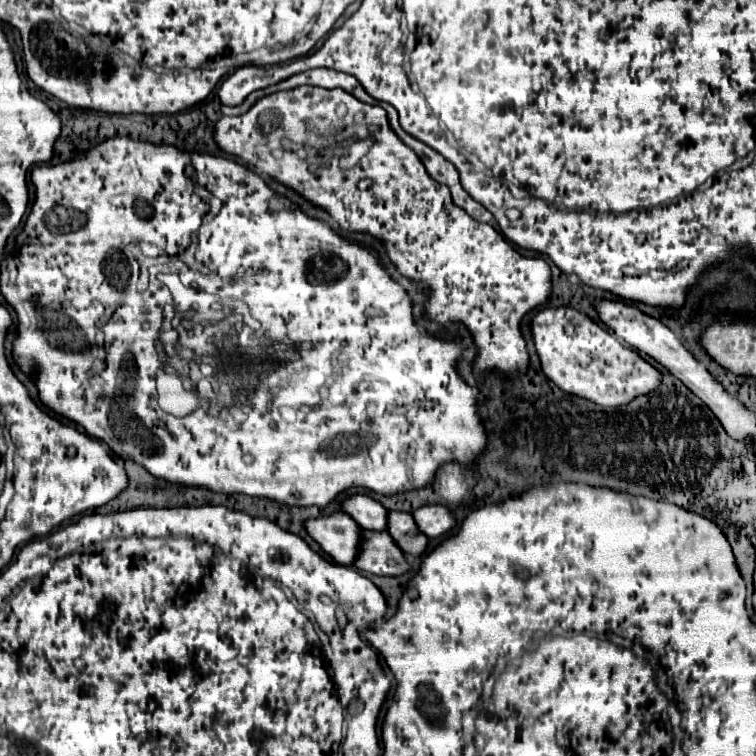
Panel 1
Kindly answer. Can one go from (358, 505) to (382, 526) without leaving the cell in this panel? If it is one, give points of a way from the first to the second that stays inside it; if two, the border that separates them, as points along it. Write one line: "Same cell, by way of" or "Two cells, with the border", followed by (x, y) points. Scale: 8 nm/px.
Same cell, by way of (381, 516)

